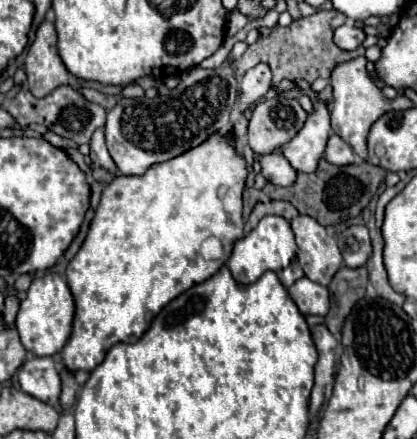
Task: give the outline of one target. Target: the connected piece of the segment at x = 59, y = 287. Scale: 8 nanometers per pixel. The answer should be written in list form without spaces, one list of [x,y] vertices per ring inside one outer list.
[[[46,273],[32,281],[26,299],[20,303],[20,311],[16,315],[16,329],[26,351],[34,355],[56,355],[70,337],[72,319],[74,299],[64,277],[60,277],[58,273]]]

